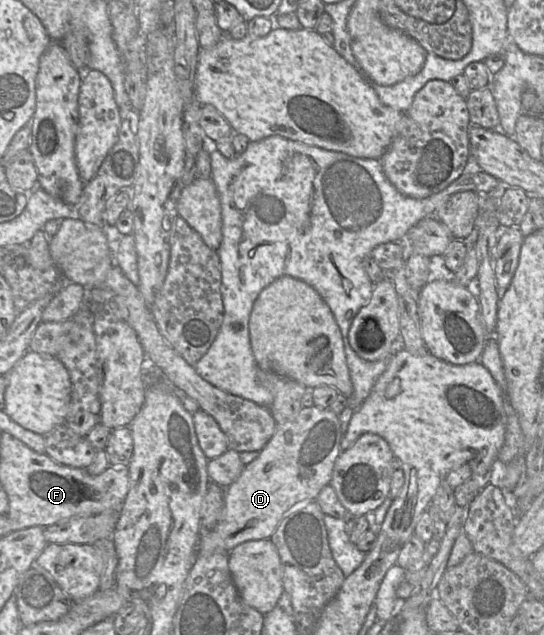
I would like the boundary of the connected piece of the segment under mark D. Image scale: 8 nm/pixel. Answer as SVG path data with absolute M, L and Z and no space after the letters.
M316 406L302 408L295 419L278 424L258 457L224 489L222 519L213 531L199 538L197 553L230 552L246 541L270 539L290 511L315 500L320 490L329 485L342 438L339 417Z

